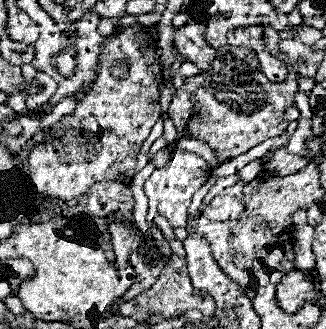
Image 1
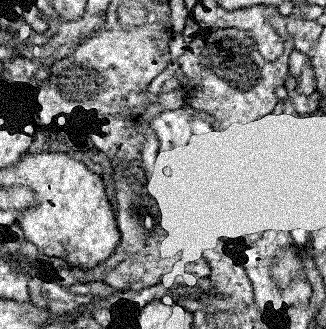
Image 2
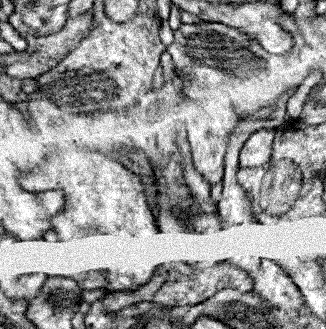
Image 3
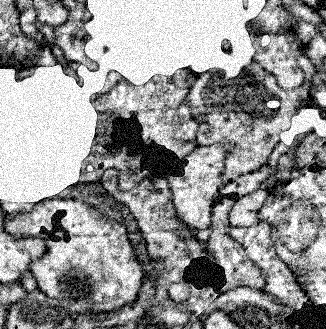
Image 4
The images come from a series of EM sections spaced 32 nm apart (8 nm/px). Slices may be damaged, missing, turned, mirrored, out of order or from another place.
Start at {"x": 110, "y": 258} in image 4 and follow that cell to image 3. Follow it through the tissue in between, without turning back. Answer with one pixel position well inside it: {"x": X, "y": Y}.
{"x": 104, "y": 215}

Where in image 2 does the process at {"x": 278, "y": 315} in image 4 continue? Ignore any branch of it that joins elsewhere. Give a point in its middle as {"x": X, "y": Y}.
{"x": 196, "y": 293}

